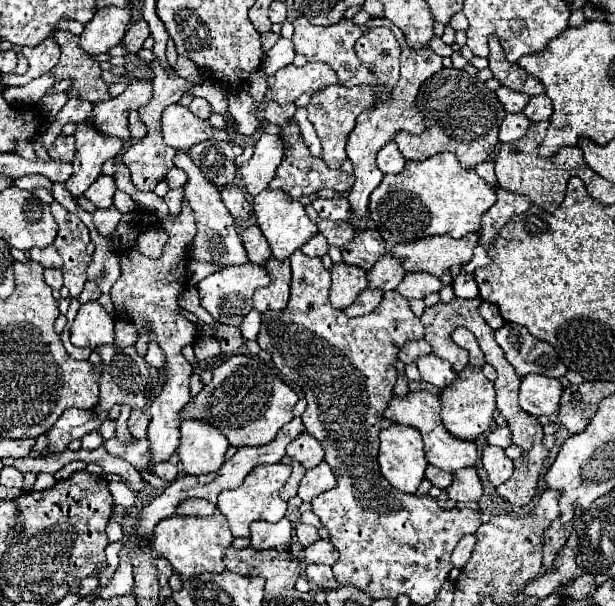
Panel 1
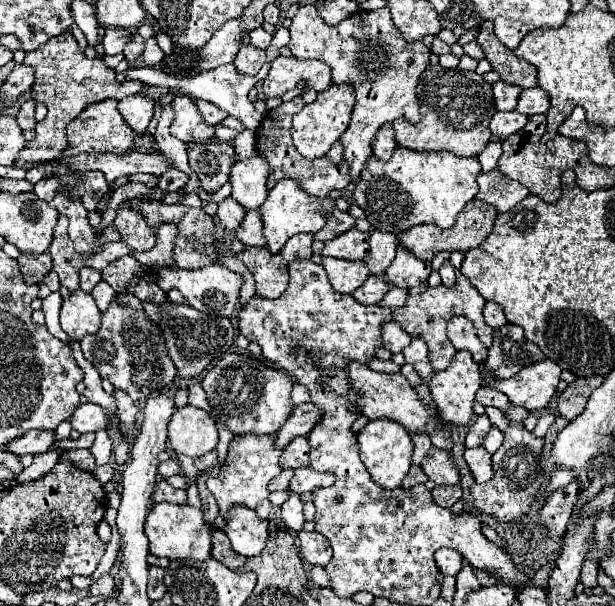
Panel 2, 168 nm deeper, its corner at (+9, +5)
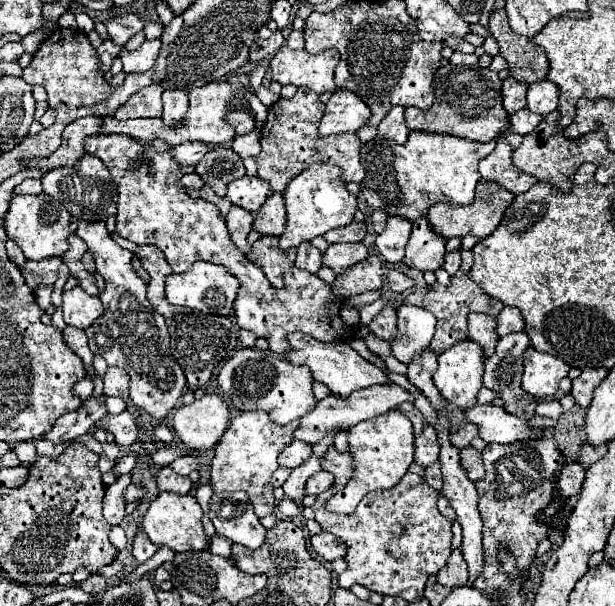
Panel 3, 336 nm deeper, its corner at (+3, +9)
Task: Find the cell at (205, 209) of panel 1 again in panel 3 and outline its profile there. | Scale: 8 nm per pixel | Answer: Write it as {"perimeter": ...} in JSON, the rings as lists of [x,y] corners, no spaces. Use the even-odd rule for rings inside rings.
{"perimeter":[[[170,89],[162,93],[163,111],[161,119],[168,127],[178,127],[186,113],[188,97],[180,89]]]}

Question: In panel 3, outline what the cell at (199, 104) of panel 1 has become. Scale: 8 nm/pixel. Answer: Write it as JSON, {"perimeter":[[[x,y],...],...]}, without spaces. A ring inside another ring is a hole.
{"perimeter":[[[230,111],[226,115],[226,121],[230,125],[236,125],[236,133],[242,135],[242,133],[248,133],[254,129],[254,117],[250,113],[244,113],[244,111]]]}

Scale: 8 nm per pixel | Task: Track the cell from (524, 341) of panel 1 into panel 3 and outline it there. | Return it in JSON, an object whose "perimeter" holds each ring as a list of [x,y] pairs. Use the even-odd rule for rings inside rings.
{"perimeter":[[[524,331],[500,337],[494,355],[490,359],[486,359],[486,369],[484,369],[484,387],[490,387],[492,391],[496,391],[498,397],[504,399],[504,403],[506,403],[504,409],[510,415],[516,415],[520,419],[532,419],[534,417],[534,409],[536,409],[536,399],[520,387],[522,365],[524,365],[524,351],[528,347],[530,347],[530,339],[528,339],[528,335]]]}

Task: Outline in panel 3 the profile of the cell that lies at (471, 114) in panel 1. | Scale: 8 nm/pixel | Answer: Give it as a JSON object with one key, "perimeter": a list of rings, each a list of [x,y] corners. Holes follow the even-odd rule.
{"perimeter":[[[444,65],[434,75],[434,105],[430,111],[420,111],[418,107],[408,107],[404,111],[406,125],[410,131],[444,133],[458,135],[462,139],[486,143],[502,135],[508,113],[502,107],[502,81],[496,71],[482,67],[454,67]]]}

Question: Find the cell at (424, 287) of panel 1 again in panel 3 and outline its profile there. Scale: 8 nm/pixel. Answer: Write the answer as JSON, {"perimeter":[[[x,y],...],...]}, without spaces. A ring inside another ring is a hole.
{"perimeter":[[[426,217],[422,221],[414,221],[402,265],[408,269],[420,269],[422,273],[438,271],[444,265],[444,245],[446,241],[430,229]]]}

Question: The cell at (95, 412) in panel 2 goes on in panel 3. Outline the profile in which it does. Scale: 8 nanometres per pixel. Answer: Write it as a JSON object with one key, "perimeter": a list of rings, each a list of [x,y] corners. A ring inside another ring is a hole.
{"perimeter":[[[122,411],[118,415],[106,415],[102,417],[102,429],[112,433],[116,437],[116,443],[126,449],[132,443],[136,443],[138,439],[138,429],[136,429],[136,421],[132,417],[130,411]]]}

